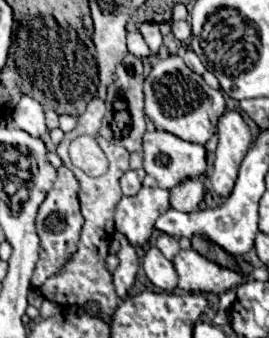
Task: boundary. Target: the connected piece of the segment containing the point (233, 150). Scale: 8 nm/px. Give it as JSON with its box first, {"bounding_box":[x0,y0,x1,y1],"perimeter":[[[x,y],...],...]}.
{"bounding_box":[212,110,252,198],"perimeter":[[[228,110],[218,122],[218,138],[212,188],[218,196],[228,198],[228,194],[232,194],[240,162],[252,144],[252,134],[244,118],[238,112]]]}

